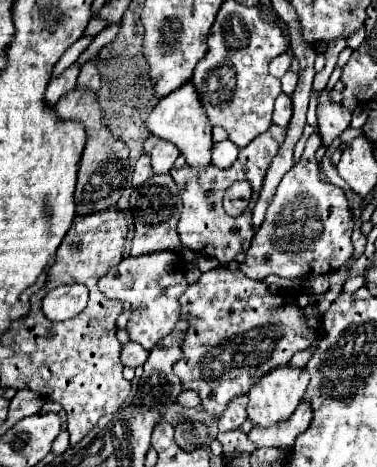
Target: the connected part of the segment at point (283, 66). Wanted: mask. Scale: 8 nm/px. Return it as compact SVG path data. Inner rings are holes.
M283 52L283 54L275 56L269 62L269 74L275 76L275 78L281 78L291 68L291 60L293 60L293 54L289 54L289 52Z

